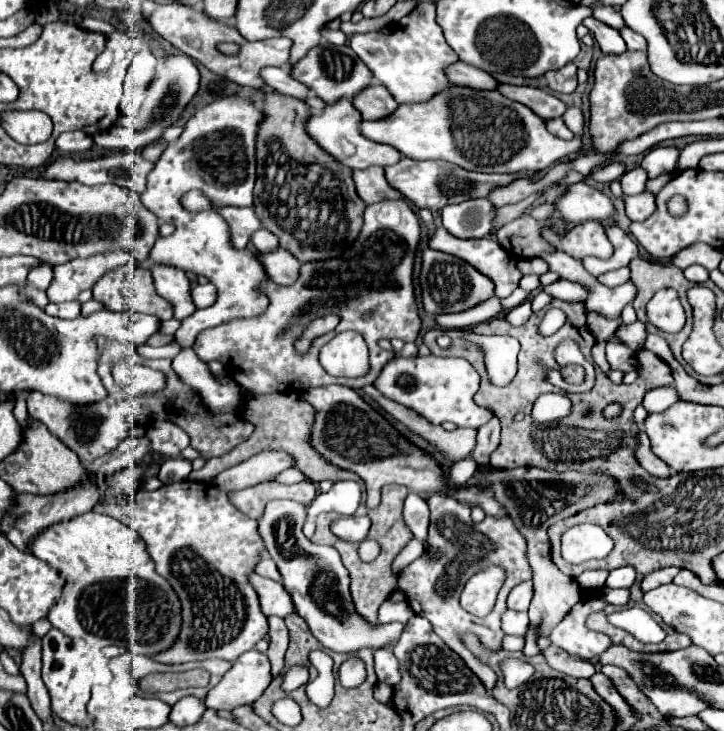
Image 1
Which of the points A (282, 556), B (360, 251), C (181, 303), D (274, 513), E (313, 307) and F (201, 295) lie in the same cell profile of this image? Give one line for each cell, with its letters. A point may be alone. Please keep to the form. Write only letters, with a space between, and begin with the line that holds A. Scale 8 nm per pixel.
A D
B E
C
F

